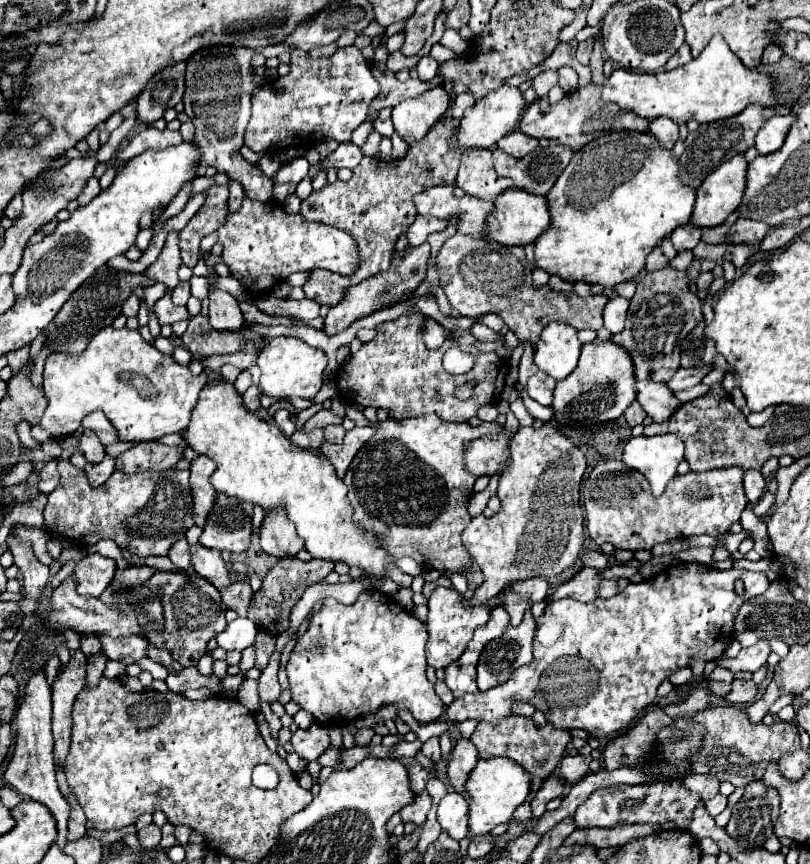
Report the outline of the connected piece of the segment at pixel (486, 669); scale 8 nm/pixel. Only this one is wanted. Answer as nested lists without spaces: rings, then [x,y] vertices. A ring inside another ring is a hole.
[[[526,611],[524,621],[518,627],[508,627],[498,639],[486,643],[478,661],[478,689],[488,691],[508,681],[512,667],[522,667],[532,661],[536,621]]]

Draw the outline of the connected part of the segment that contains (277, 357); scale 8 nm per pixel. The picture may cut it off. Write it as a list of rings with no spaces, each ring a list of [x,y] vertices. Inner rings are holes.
[[[274,337],[274,339],[266,341],[262,351],[258,353],[258,361],[256,363],[258,363],[260,371],[262,371],[262,375],[260,375],[260,389],[262,389],[264,395],[274,397],[274,399],[294,399],[294,397],[312,399],[322,387],[322,373],[326,369],[328,357],[324,355],[322,349],[314,349],[314,347],[310,347],[308,343],[304,343],[298,337]]]

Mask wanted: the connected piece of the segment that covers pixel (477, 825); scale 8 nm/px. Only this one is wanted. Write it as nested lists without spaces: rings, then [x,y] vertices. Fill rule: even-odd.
[[[496,757],[486,761],[480,759],[468,779],[468,791],[472,797],[472,805],[468,813],[470,831],[476,835],[484,835],[484,833],[490,833],[496,825],[508,823],[512,819],[514,809],[526,801],[530,787],[532,787],[532,775],[524,771],[524,767],[520,767],[516,761],[506,757]]]

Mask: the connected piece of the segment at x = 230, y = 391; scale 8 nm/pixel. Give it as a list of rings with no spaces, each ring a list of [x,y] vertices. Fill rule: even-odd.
[[[208,383],[200,391],[190,425],[184,431],[184,439],[192,449],[208,455],[216,463],[216,471],[212,473],[210,483],[218,493],[260,505],[264,513],[284,511],[286,517],[296,525],[296,533],[304,539],[304,547],[312,557],[328,559],[334,563],[342,561],[348,567],[360,567],[370,577],[386,575],[390,553],[382,547],[382,539],[378,535],[364,531],[358,523],[354,523],[352,507],[346,499],[346,485],[336,477],[336,471],[332,471],[328,459],[320,451],[300,451],[298,447],[292,447],[292,443],[288,443],[288,437],[274,423],[258,419],[254,413],[246,411],[232,383]]]

